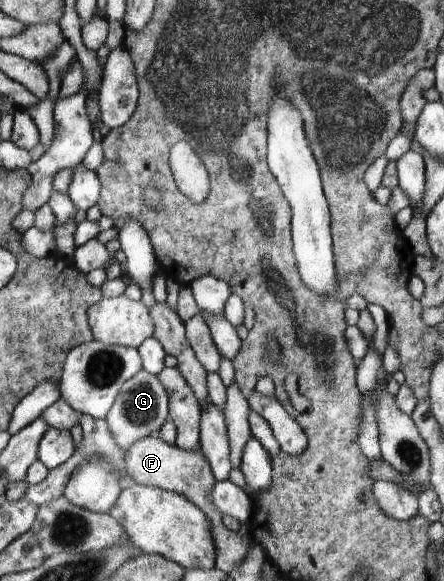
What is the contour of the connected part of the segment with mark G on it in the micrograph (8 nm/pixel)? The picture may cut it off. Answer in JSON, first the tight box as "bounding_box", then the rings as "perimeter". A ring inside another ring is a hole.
{"bounding_box":[104,369,169,450],"perimeter":[[[142,369],[121,386],[115,403],[104,420],[109,424],[109,432],[113,440],[117,442],[117,446],[126,450],[133,444],[137,444],[139,440],[145,440],[147,436],[158,434],[163,424],[169,420],[168,417],[167,392],[157,379],[157,375]]]}

